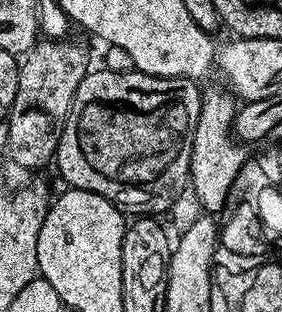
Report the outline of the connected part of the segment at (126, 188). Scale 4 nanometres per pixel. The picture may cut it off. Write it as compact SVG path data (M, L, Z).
M105 69L91 70L84 77L84 81L80 81L80 89L76 89L76 97L72 101L70 115L66 119L66 128L62 130L62 139L58 142L56 164L58 163L58 171L62 174L63 181L73 190L91 191L97 195L103 195L110 203L115 203L119 209L125 209L127 212L138 211L134 213L142 217L161 216L161 211L168 210L181 197L182 190L187 190L188 187L192 145L202 108L203 92L198 91L198 87L199 84L192 79L165 79L159 75L146 75L137 69L128 73L112 73Z

